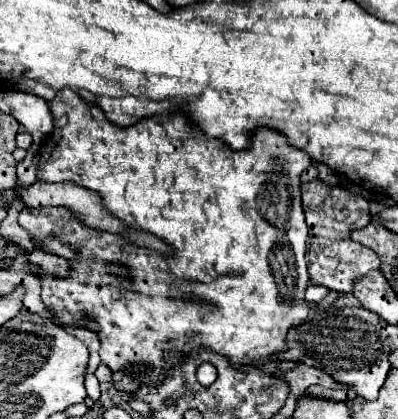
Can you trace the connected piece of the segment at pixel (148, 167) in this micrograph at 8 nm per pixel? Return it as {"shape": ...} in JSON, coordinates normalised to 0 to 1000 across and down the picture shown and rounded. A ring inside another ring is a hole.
{"shape":[[[158,210],[153,224],[143,220],[133,239],[123,239],[123,263],[133,272],[133,320],[123,329],[123,344],[108,344],[98,368],[98,396],[93,396],[93,430],[98,434],[183,434],[204,449],[234,453],[254,468],[259,477],[259,496],[284,511],[294,525],[304,525],[324,549],[354,549],[354,554],[374,554],[384,563],[394,563],[399,573],[410,573],[435,606],[405,606],[394,597],[379,592],[354,592],[324,573],[314,573],[314,563],[304,558],[284,558],[284,554],[264,554],[264,549],[244,549],[244,544],[224,544],[214,535],[198,535],[193,516],[168,501],[168,496],[73,496],[63,492],[43,520],[43,530],[53,535],[53,544],[63,544],[78,558],[83,578],[113,578],[118,568],[143,568],[153,582],[173,587],[188,597],[188,616],[173,616],[168,630],[178,640],[178,649],[168,659],[118,659],[108,649],[98,649],[93,659],[108,663],[103,668],[103,716],[113,726],[113,735],[133,749],[138,773],[153,778],[188,778],[188,783],[224,783],[219,778],[219,759],[229,759],[234,768],[244,768],[244,802],[254,816],[249,831],[249,850],[259,859],[259,869],[269,869],[279,878],[279,888],[319,888],[329,897],[344,902],[344,912],[359,921],[399,921],[420,888],[435,874],[450,874],[460,864],[460,854],[475,845],[475,821],[490,831],[515,831],[530,835],[540,845],[565,850],[585,874],[611,878],[611,874],[631,874],[631,869],[676,869],[681,864],[681,845],[701,845],[716,840],[716,807],[726,783],[751,778],[771,764],[776,754],[776,721],[766,716],[766,687],[776,683],[781,663],[771,654],[771,625],[766,625],[766,578],[771,578],[771,535],[766,535],[766,516],[761,516],[761,496],[756,496],[756,434],[751,420],[761,406],[771,406],[781,396],[776,372],[766,372],[766,363],[726,353],[726,344],[716,344],[716,325],[706,325],[701,315],[686,310],[646,310],[646,320],[636,325],[636,344],[626,358],[616,363],[585,363],[575,358],[570,344],[555,344],[555,334],[515,334],[510,315],[475,296],[475,286],[460,272],[425,272],[415,282],[364,282],[349,286],[344,296],[324,301],[324,305],[294,305],[284,296],[274,296],[274,286],[264,286],[264,272],[229,248],[214,248],[198,229],[183,229],[183,220],[173,210]],[[601,477],[616,477],[611,492],[601,492]],[[274,630],[309,630],[319,644],[319,663],[324,673],[299,673],[294,649],[274,649]],[[440,663],[460,663],[475,673],[500,673],[500,678],[520,678],[510,683],[510,692],[500,702],[480,702],[480,683],[450,683],[440,678]],[[485,716],[505,716],[505,721],[525,721],[540,735],[520,740],[520,735],[490,735]]]}

